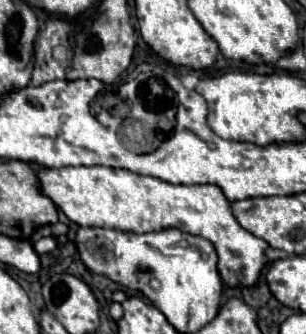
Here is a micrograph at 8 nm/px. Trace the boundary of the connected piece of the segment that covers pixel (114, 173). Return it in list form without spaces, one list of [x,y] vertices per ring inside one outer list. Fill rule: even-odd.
[[[106,166],[40,168],[36,176],[40,180],[40,192],[78,226],[116,228],[138,234],[162,228],[180,228],[184,232],[208,238],[216,246],[218,270],[226,286],[236,288],[256,284],[260,270],[266,264],[264,250],[268,244],[236,222],[230,202],[218,186],[174,186],[154,176],[142,176],[130,170]]]

